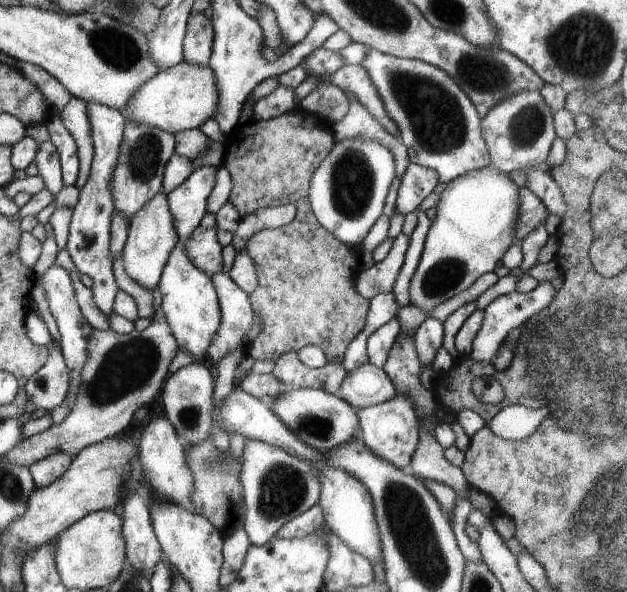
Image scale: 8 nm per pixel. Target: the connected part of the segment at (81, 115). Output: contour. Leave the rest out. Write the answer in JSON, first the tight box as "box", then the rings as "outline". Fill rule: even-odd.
{"box":[57,96,93,189],"outline":[[[72,96],[69,102],[65,102],[63,110],[57,116],[61,118],[63,128],[67,130],[75,142],[78,156],[78,175],[73,185],[80,189],[89,176],[93,154],[86,102]]]}

